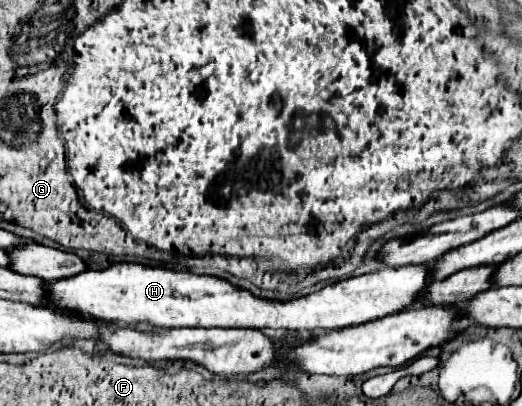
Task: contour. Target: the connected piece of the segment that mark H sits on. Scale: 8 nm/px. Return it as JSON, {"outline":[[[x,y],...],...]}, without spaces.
{"outline":[[[112,263],[100,271],[84,271],[82,275],[74,275],[70,279],[60,279],[50,285],[50,305],[58,309],[72,309],[94,319],[102,321],[118,321],[126,323],[150,323],[154,327],[248,327],[248,329],[284,329],[284,331],[314,331],[314,329],[338,329],[350,327],[358,323],[366,323],[370,319],[380,319],[390,313],[404,311],[416,303],[418,293],[426,283],[430,283],[430,265],[418,267],[398,267],[398,269],[382,269],[376,273],[342,279],[338,283],[326,285],[320,291],[310,295],[278,301],[278,299],[262,299],[252,291],[232,285],[230,281],[214,275],[196,275],[190,271],[170,269],[166,265],[144,265],[144,263]]]}

